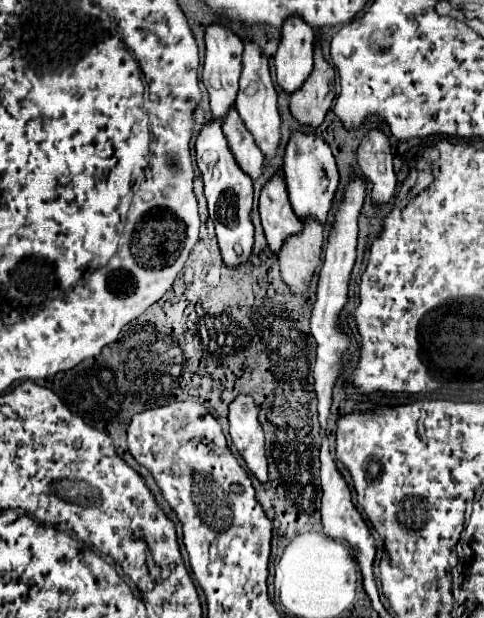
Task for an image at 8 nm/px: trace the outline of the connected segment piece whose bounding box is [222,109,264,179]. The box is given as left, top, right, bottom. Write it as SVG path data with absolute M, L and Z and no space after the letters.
M232 109L232 113L228 113L228 117L222 125L222 131L224 131L228 147L236 159L236 163L240 165L240 169L244 173L248 173L252 179L258 179L262 175L264 155L252 141L252 135L248 133L248 129L244 129L244 123L240 121L236 109Z

